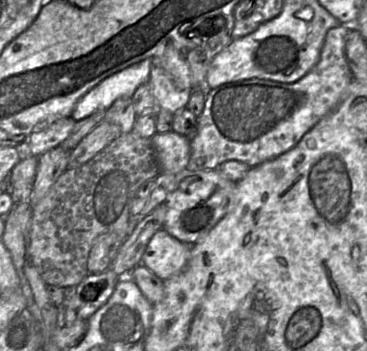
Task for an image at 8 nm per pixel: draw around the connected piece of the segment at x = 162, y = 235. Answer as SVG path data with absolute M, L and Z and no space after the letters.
M162 229L150 239L141 264L162 280L167 280L184 269L190 254L190 245L179 241Z

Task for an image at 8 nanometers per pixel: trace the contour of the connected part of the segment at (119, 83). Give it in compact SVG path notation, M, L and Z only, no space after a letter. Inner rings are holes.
M146 58L105 78L76 103L71 117L80 121L98 110L107 110L119 98L132 98L136 89L150 80L151 58Z

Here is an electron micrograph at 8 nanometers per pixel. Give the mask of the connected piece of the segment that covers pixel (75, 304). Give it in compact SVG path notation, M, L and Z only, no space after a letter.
M107 269L99 274L88 274L78 285L68 289L63 301L64 324L71 326L76 320L87 320L111 297L119 276Z

